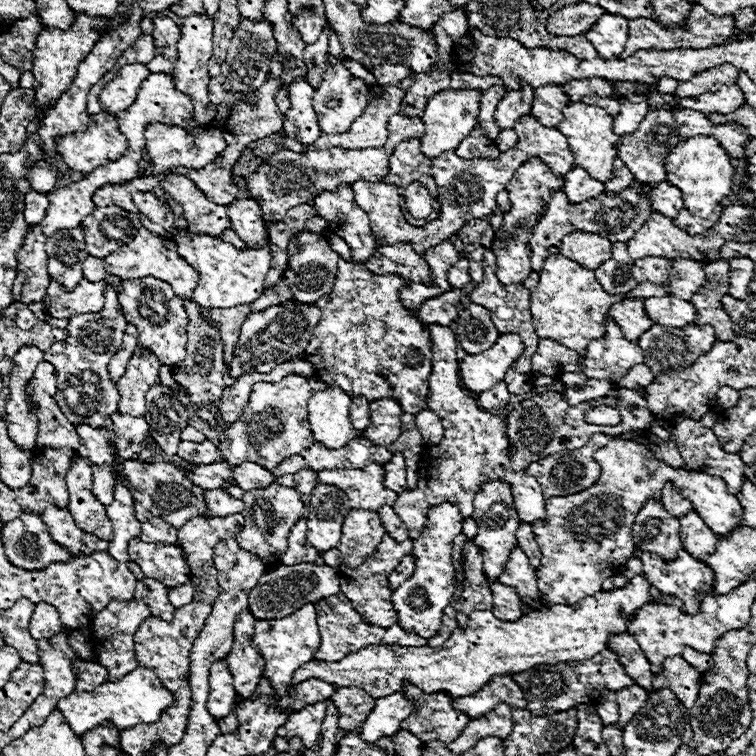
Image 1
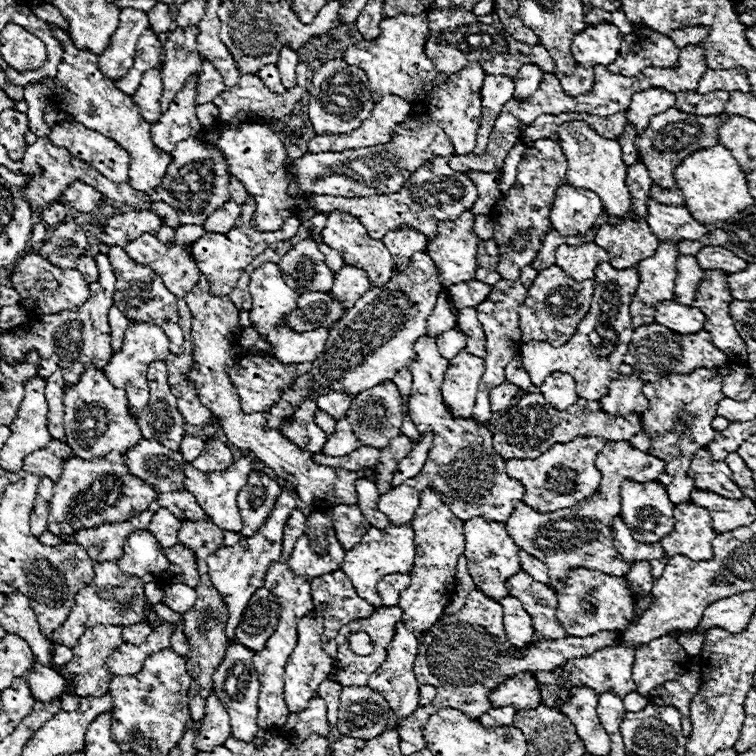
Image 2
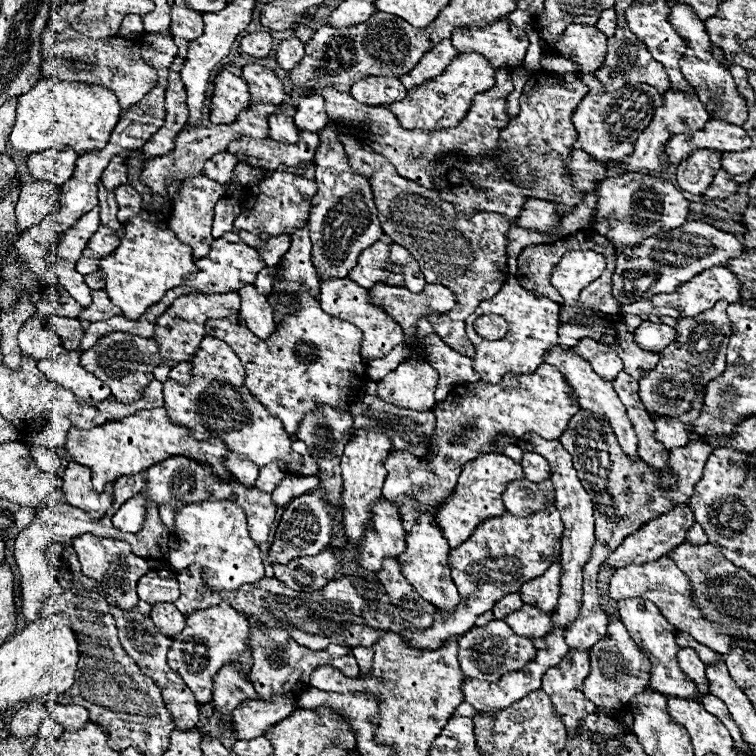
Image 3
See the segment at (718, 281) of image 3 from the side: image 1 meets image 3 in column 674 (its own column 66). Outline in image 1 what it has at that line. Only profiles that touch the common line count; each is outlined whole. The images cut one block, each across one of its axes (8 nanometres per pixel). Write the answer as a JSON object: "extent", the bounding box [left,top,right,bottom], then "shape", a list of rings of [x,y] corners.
{"extent":[42,278,104,318],"shape":[[[82,278],[72,292],[66,292],[56,280],[50,280],[42,302],[52,318],[72,318],[74,314],[100,312],[100,308],[104,308],[104,286],[104,280],[100,284],[92,284]]]}

